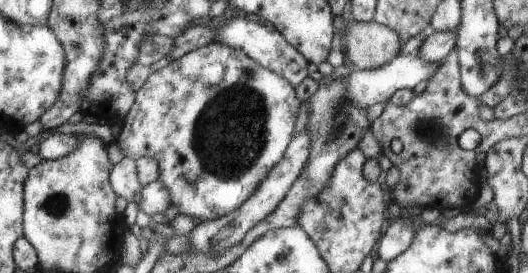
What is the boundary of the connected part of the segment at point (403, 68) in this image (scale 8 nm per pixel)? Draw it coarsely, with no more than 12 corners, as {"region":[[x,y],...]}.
{"region":[[409,55],[377,69],[353,69],[343,97],[367,109],[429,80],[441,63],[421,61]]}

